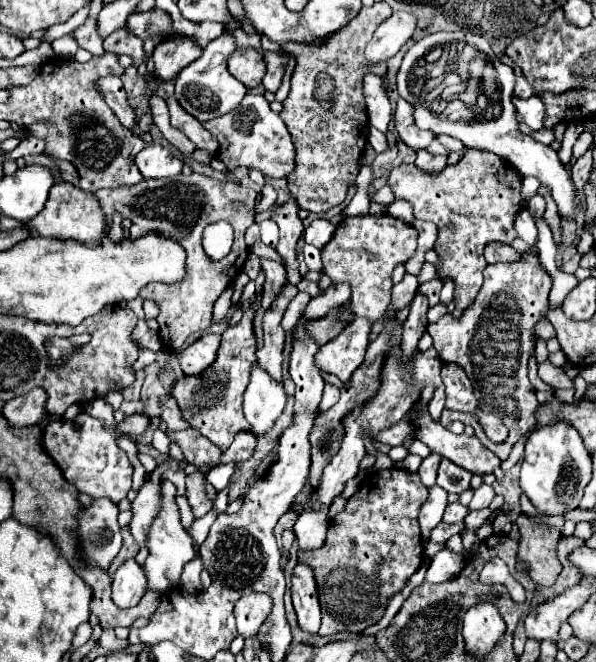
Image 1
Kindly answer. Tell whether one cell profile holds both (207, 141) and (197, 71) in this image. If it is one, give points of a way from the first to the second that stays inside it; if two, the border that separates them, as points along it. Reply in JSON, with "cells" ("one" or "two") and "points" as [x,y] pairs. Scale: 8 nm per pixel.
{"cells":"two","points":[[174,96],[187,113],[193,115],[195,119],[198,119],[203,124]]}

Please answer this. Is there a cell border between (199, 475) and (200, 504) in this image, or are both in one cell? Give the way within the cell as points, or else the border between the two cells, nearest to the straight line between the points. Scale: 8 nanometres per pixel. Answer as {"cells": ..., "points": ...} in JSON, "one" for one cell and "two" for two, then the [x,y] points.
{"cells":"one","points":[[196,490]]}

